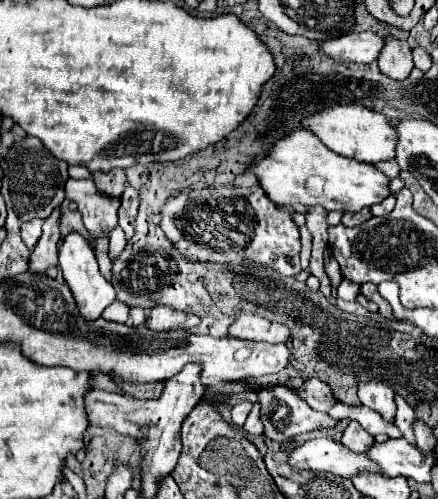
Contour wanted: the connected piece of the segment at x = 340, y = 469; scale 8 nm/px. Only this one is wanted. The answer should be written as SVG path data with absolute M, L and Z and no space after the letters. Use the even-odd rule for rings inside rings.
M313 438L297 448L291 448L287 464L295 470L331 472L343 478L351 478L351 474L357 474L359 470L379 472L365 454L355 454L335 444L331 438Z

